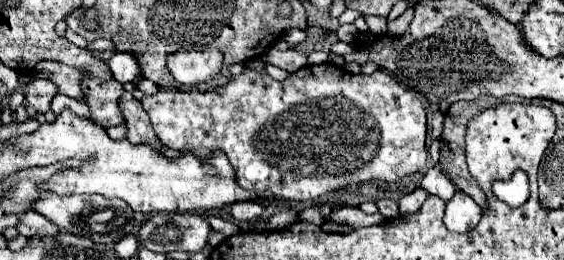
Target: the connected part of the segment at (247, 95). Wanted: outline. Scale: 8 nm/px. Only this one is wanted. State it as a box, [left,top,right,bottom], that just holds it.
[143,63,427,201]

